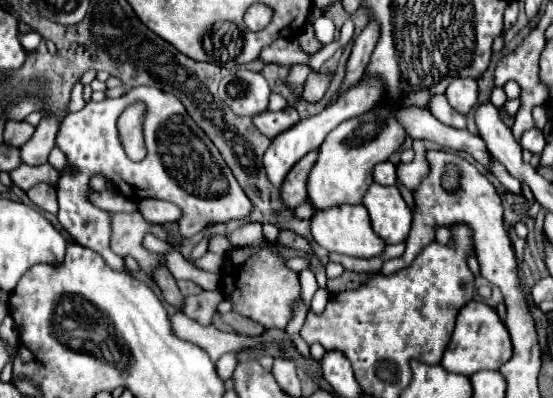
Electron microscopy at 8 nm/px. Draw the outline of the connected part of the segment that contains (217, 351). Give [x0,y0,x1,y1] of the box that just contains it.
[171,312,284,362]

